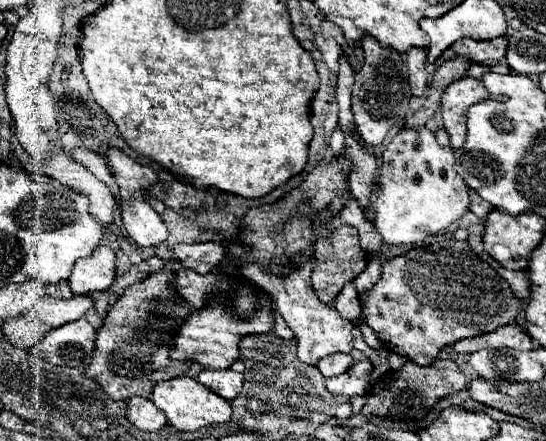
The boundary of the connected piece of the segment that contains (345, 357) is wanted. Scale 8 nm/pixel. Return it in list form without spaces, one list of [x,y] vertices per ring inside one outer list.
[[[333,353],[329,357],[323,357],[317,363],[317,367],[323,373],[323,377],[335,377],[339,373],[345,373],[353,363],[355,363],[355,359],[349,353]]]

